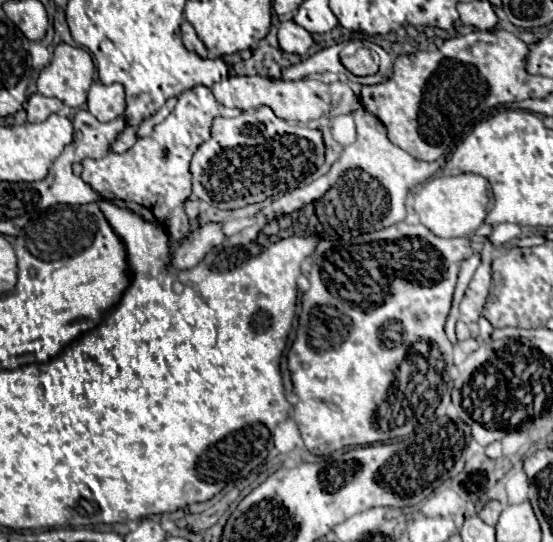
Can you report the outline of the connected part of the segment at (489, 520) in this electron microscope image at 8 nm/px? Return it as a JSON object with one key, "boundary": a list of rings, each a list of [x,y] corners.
{"boundary":[[[488,502],[488,504],[480,510],[480,518],[482,518],[486,524],[496,526],[496,520],[498,520],[498,516],[500,516],[502,510],[504,510],[504,504],[500,504],[500,502]]]}

